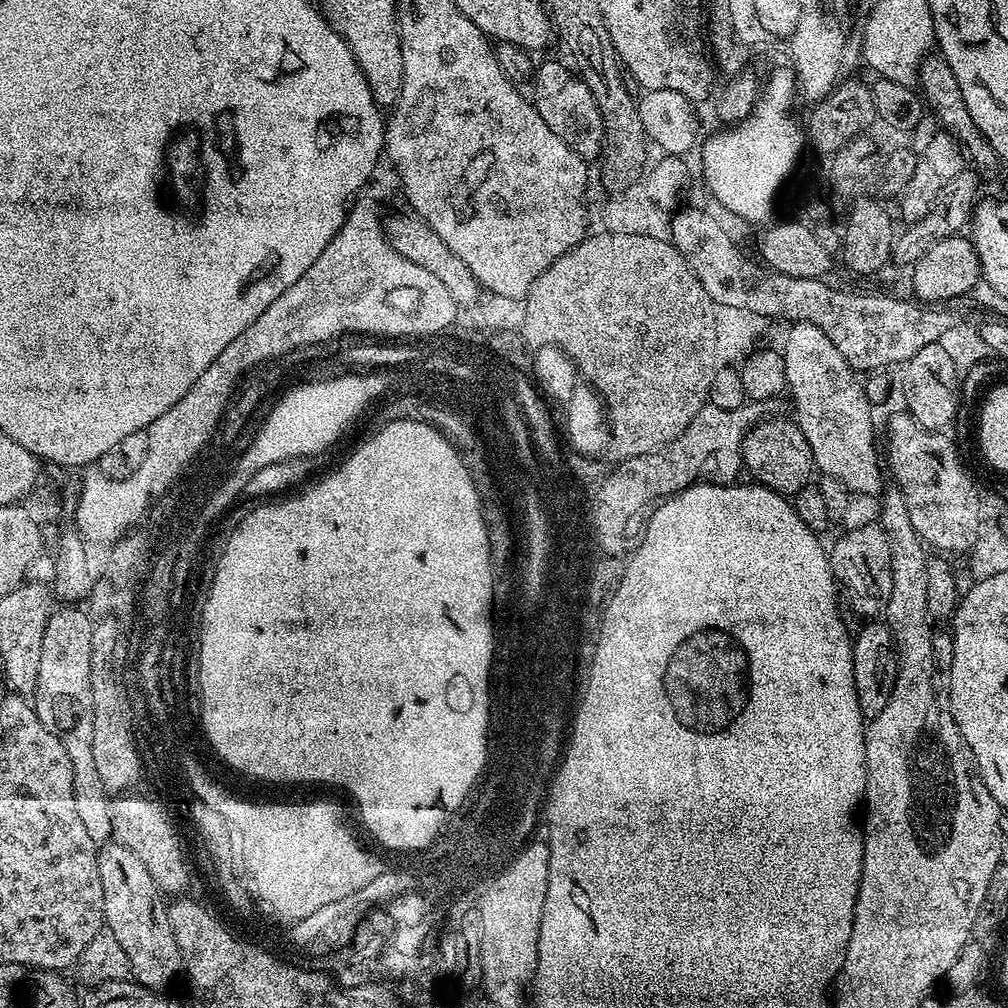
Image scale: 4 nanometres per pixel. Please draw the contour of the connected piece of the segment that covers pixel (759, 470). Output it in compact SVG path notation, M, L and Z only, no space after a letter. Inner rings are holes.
M767 418L755 424L744 436L742 442L742 454L740 459L746 472L749 472L751 479L757 484L763 484L764 487L780 493L785 498L795 497L798 490L802 490L813 479L814 463L810 444L806 440L806 436L799 428L795 419L774 420L775 418Z

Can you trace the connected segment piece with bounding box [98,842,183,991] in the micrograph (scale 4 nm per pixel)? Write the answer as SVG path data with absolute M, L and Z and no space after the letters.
M109 842L99 849L98 852L99 877L102 879L103 894L103 914L107 931L114 934L122 945L122 950L126 953L126 958L130 961L132 970L131 977L137 980L135 983L139 987L148 988L152 991L163 991L167 985L181 973L182 962L180 950L176 949L172 933L168 928L167 915L163 911L163 906L158 900L157 885L150 876L150 870L142 866L134 854L125 844L119 842Z

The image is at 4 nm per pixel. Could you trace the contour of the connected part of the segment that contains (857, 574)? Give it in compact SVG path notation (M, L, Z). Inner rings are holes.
M879 523L860 524L857 528L850 529L845 536L838 537L836 545L830 548L830 559L832 561L832 575L836 577L843 595L848 597L858 616L861 618L879 617L876 615L879 612L881 615L888 607L890 590L894 586L894 578L890 570L890 542Z

